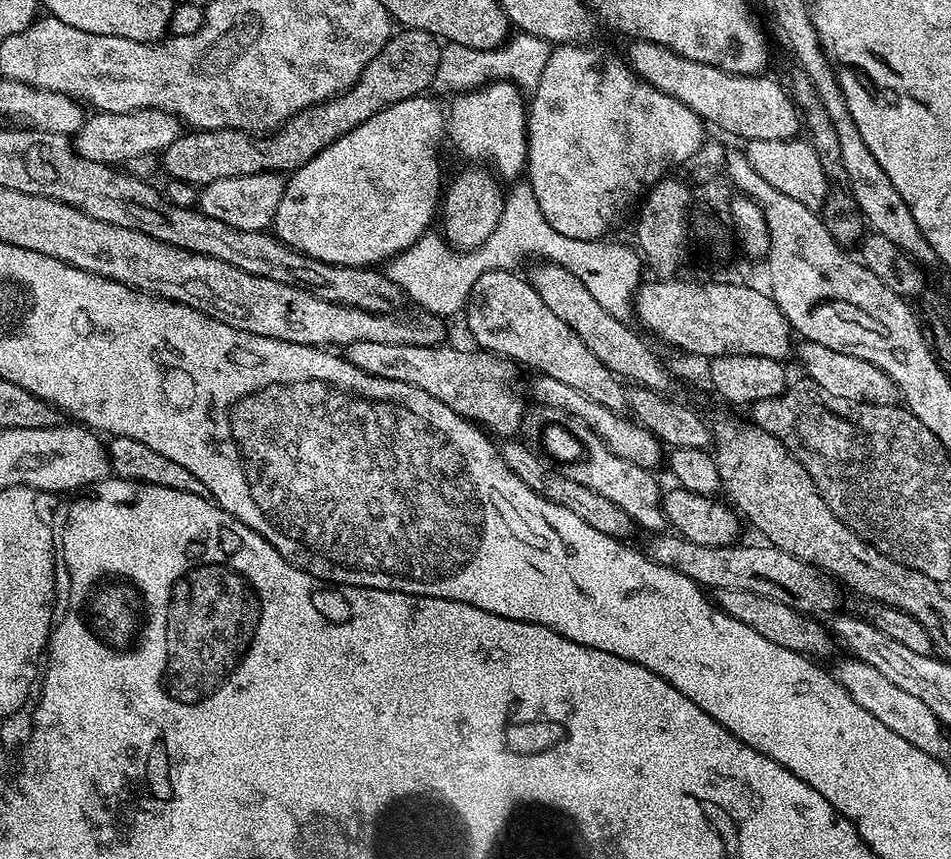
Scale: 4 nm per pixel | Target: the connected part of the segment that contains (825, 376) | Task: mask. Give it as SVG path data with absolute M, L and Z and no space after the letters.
M805 341L799 345L800 362L805 370L804 374L818 387L829 399L850 406L868 404L867 407L894 406L901 399L900 388L893 379L878 370L873 363L854 355L840 354L834 350L827 350L826 346Z

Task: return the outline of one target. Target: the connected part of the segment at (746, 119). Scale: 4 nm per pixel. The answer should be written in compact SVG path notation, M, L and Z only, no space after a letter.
M633 39L628 48L626 63L640 79L646 81L650 86L662 90L668 96L678 98L690 110L694 110L704 121L705 125L721 128L732 136L737 136L740 142L750 140L795 140L801 135L802 121L800 109L793 102L791 95L786 91L785 85L776 80L771 80L768 74L757 74L755 76L739 76L733 72L723 72L702 62L694 62L690 58L678 55L661 44L655 44L649 40Z

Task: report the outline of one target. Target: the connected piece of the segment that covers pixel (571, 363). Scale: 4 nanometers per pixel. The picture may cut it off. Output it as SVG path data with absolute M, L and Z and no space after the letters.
M499 268L493 272L481 271L478 282L474 282L474 290L468 296L466 317L468 316L468 332L476 339L475 347L492 352L496 356L505 356L507 360L517 365L525 364L526 367L533 368L531 370L533 373L558 378L558 382L566 382L566 386L574 386L578 394L586 394L586 398L594 398L594 402L615 412L623 413L626 408L625 385L605 364L598 362L594 354L590 354L586 342L582 342L582 338L578 338L578 334L574 334L574 330L570 330L570 326L566 326L562 318L558 318L547 308L546 302L538 298L531 283L525 277L523 280L516 275L520 274Z

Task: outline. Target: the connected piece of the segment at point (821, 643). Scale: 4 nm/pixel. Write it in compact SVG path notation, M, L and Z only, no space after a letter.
M718 588L714 592L714 603L717 608L730 614L738 622L750 626L750 630L762 634L762 638L783 646L791 652L802 652L810 656L826 656L832 650L834 638L829 629L816 622L815 617L786 606L786 602L778 602L774 598L766 598L762 594L754 594L750 590L730 590Z

